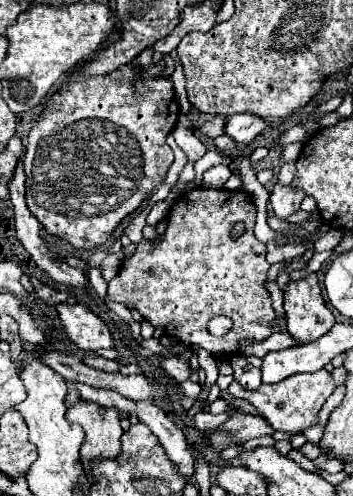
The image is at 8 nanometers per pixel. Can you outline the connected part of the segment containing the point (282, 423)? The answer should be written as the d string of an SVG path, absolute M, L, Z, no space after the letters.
M320 370L315 373L294 374L292 378L282 380L280 384L262 384L260 388L252 390L252 392L248 392L242 388L240 383L233 380L228 387L228 392L236 398L252 402L258 408L258 412L262 414L262 418L266 418L266 422L274 430L282 430L288 434L300 434L318 422L318 412L322 410L324 402L334 392L334 388L336 388L336 384L334 384L330 372Z

